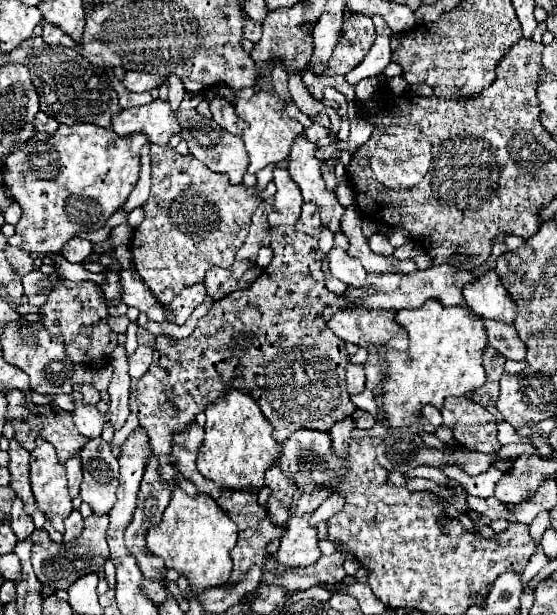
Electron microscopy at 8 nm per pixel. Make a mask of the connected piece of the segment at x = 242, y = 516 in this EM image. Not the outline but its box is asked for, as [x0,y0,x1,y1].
[212,488,286,588]

